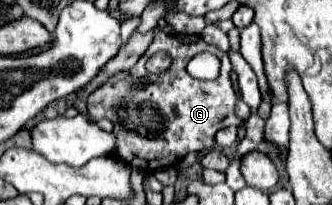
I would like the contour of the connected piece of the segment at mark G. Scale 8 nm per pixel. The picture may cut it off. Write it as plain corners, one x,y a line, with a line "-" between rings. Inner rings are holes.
158,31
148,51
130,71
112,75
104,85
90,93
86,101
88,115
92,121
106,117
114,123
118,153
130,167
150,169
150,163
156,163
156,169
170,167
180,163
182,157
192,151
212,149
216,131
226,125
226,117
234,115
236,93
230,85
230,69
232,65
228,55
218,47
208,45
202,37
186,45
178,37
-
158,51
168,53
172,57
172,65
160,75
152,75
144,65
-
202,51
212,51
222,61
220,75
214,81
200,81
186,73
186,63
192,55

